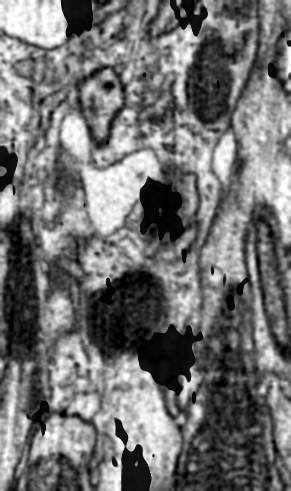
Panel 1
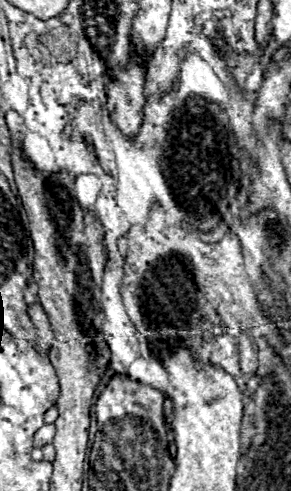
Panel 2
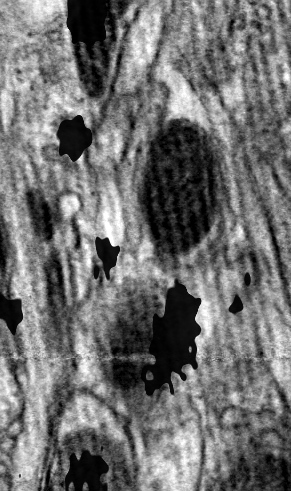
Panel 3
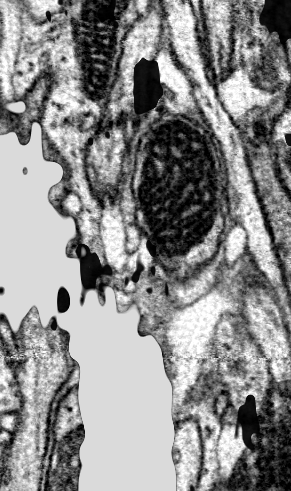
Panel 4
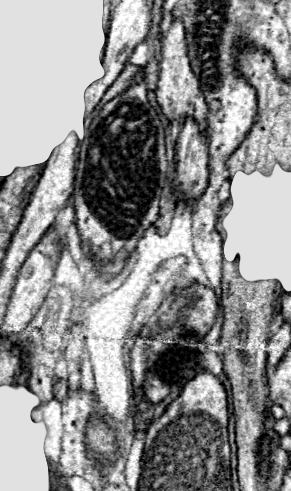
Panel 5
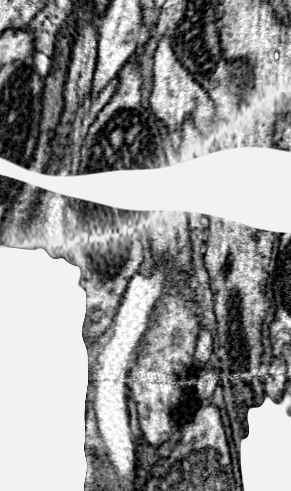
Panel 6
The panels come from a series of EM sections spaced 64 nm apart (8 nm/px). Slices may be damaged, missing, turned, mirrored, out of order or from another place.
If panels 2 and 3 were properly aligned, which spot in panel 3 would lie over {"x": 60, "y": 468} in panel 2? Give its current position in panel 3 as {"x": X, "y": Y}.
{"x": 18, "y": 485}

